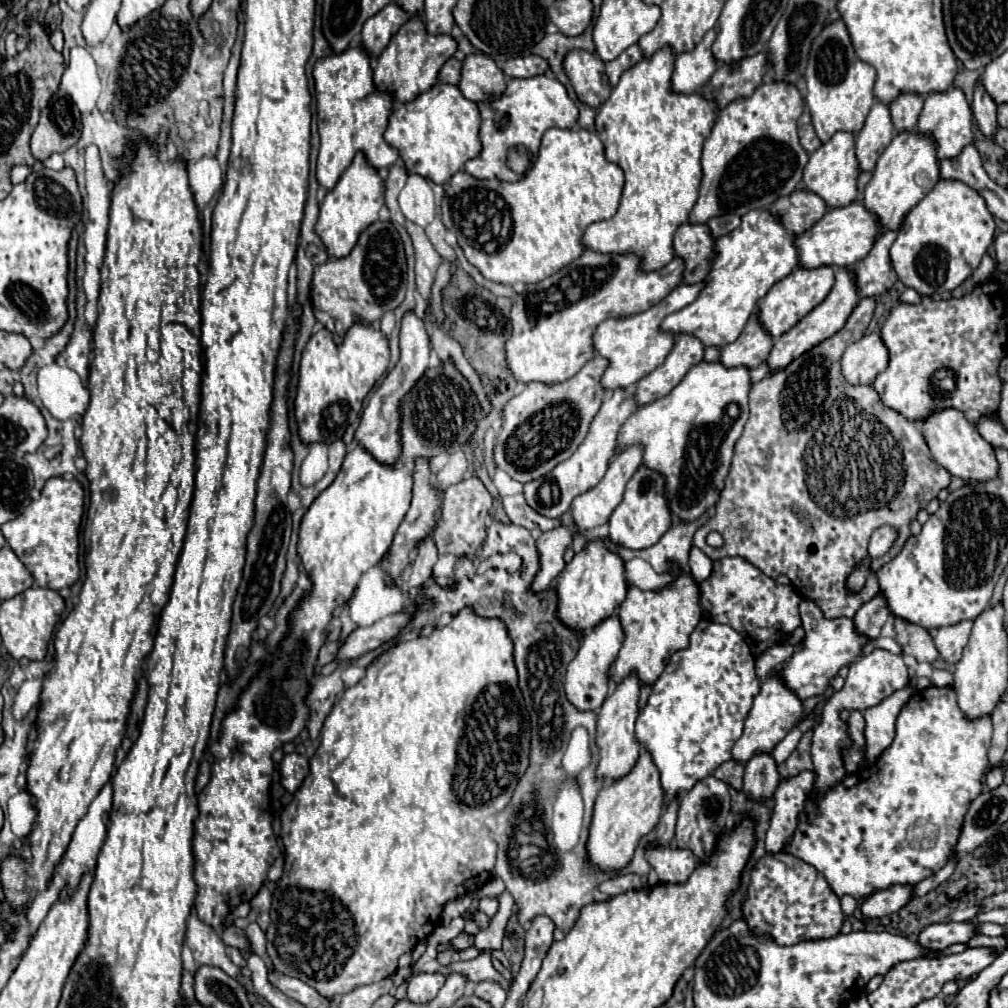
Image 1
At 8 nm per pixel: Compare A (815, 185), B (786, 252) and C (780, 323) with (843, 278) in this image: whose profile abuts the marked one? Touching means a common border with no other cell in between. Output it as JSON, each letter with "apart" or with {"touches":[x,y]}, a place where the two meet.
{"A":"apart","B":"apart","C":{"touches":[813,308]}}

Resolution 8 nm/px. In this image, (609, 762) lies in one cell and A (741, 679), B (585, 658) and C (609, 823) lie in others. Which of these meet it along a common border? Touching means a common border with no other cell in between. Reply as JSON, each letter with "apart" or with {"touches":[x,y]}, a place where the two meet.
{"A":{"touches":[634,732]},"B":{"touches":[606,697]},"C":{"touches":[628,771]}}

